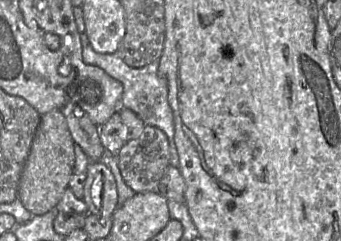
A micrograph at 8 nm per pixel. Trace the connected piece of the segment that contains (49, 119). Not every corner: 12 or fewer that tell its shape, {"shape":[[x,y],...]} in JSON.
{"shape":[[61,110],[41,116],[18,186],[33,216],[55,210],[74,174]]}

